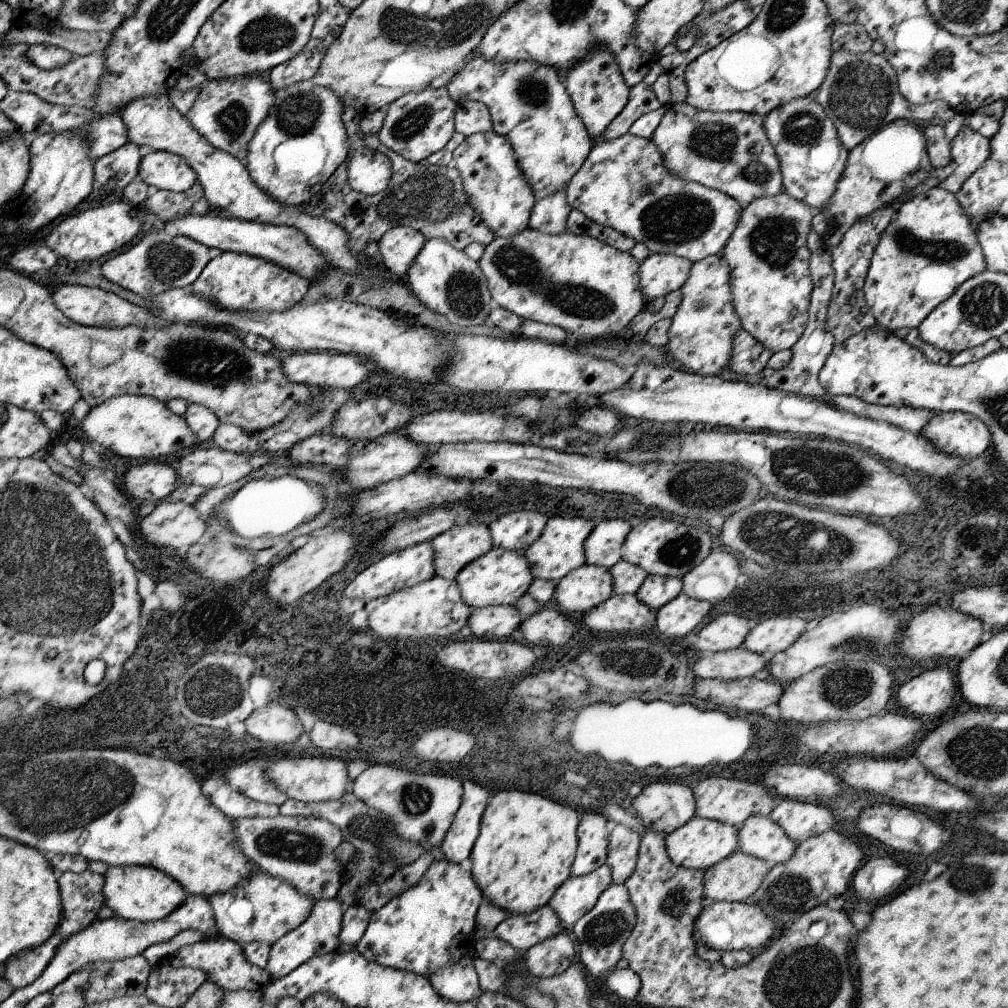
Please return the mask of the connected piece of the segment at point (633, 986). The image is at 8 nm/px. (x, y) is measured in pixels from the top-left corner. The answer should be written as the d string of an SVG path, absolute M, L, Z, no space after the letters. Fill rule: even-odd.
M611 884L607 886L601 894L599 894L599 900L595 902L595 906L585 914L581 916L575 926L571 928L575 938L579 940L579 960L581 960L581 966L595 978L603 976L603 972L607 968L611 968L611 974L605 978L605 986L617 994L619 998L625 998L625 1000L635 1000L635 996L639 994L641 990L641 980L637 976L637 972L633 970L617 970L615 964L621 960L621 952L623 952L623 944L627 942L627 938L631 936L631 930L635 928L637 924L637 914L635 914L635 908L629 900L629 892L623 884Z

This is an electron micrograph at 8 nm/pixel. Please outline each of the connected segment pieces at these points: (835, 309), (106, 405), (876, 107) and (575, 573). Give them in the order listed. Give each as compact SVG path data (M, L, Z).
M881 208L877 212L873 212L871 216L865 216L863 220L857 220L839 240L839 244L835 248L831 248L831 268L835 272L833 278L833 288L831 288L831 300L827 306L827 330L833 332L835 344L845 342L847 338L855 336L857 332L863 332L865 328L877 330L877 320L875 316L869 314L865 296L863 296L863 284L865 284L865 276L869 272L869 264L875 252L875 246L883 234L883 230L887 230L887 224L893 220L895 216L895 208Z
M119 396L105 400L85 416L79 428L83 430L83 438L87 438L87 442L95 440L113 454L135 460L139 458L151 460L167 454L175 454L195 444L195 434L191 432L183 416L173 414L165 402L149 396Z
M843 50L833 52L827 76L817 88L815 102L821 104L825 116L833 122L837 130L837 138L849 152L857 144L867 140L867 136L873 136L887 124L907 118L907 108L911 112L915 108L907 98L901 96L897 86L897 74L889 66L885 56L875 54L871 50L865 54L847 54Z
M581 564L579 568L567 572L555 586L553 600L563 612L581 612L603 604L613 594L611 574L607 568Z

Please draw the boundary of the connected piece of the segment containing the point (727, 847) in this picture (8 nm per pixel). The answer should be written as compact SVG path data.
M693 816L691 820L687 820L685 826L677 828L671 834L665 836L665 850L667 850L667 856L673 864L687 868L687 870L705 872L713 864L717 864L723 858L737 852L737 832L739 830L735 826L727 826L727 824L721 824L721 822L703 820L703 818Z

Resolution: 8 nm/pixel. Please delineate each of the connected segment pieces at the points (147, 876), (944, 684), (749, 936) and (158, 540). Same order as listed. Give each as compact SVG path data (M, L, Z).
M109 866L103 874L103 898L105 906L113 910L117 918L137 920L141 924L157 922L169 916L189 894L169 878L165 872L145 866Z
M945 668L921 672L897 690L897 706L907 716L929 716L945 710L955 694L955 684Z
M709 902L695 918L693 924L693 940L697 946L707 946L723 952L741 952L747 950L751 954L759 954L765 950L763 946L773 936L773 920L765 916L763 908L741 902Z
M159 502L137 524L147 544L163 548L193 546L207 526L189 502Z

